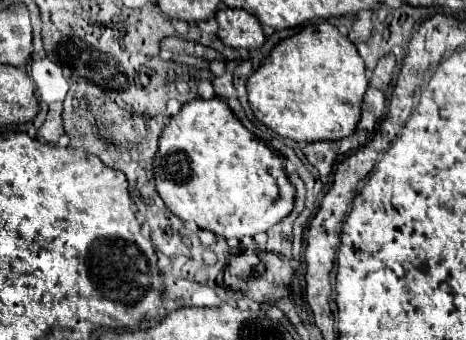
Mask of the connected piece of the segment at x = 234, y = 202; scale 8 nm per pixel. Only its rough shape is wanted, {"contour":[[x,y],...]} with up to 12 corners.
{"contour":[[190,99],[154,157],[156,191],[222,237],[294,209],[280,157],[226,101]]}

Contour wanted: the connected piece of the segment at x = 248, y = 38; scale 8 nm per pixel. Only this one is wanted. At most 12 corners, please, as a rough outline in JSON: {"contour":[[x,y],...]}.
{"contour":[[218,9],[218,39],[260,49],[262,25],[244,9]]}

